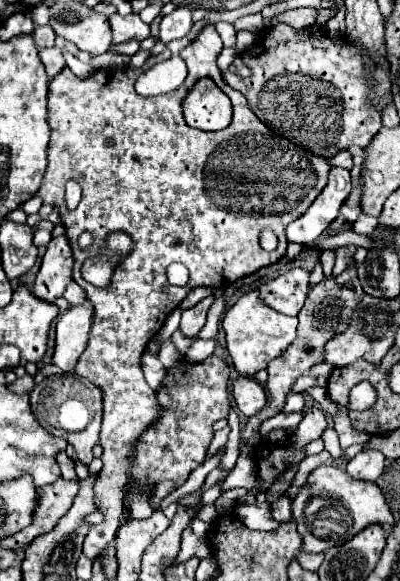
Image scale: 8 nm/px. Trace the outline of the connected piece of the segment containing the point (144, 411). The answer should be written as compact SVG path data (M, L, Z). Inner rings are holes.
M207 24L207 26L197 34L197 38L195 38L187 48L181 50L181 58L183 58L185 64L187 64L187 78L185 78L185 82L183 82L177 90L167 92L167 94L159 94L159 96L153 96L153 98L143 98L143 96L139 96L139 94L135 92L133 84L135 84L135 80L139 78L139 74L143 74L145 70L149 70L153 64L157 64L157 62L161 62L161 60L167 60L167 58L169 58L169 50L161 52L159 56L147 58L147 62L145 62L141 68L131 68L131 66L109 68L109 70L103 68L103 70L97 70L95 74L91 74L89 78L77 78L77 76L71 74L69 68L65 68L59 76L55 76L55 78L51 80L49 98L47 98L47 102L49 102L49 104L47 104L47 106L49 106L49 126L51 126L51 142L49 142L49 148L47 148L49 166L47 166L47 172L45 172L45 178L43 178L43 186L41 186L41 190L37 192L37 196L41 196L45 204L57 204L57 206L59 206L59 210L61 210L61 220L63 220L63 226L65 226L65 230L67 230L67 238L69 238L69 242L71 242L73 258L75 258L73 280L85 290L86 297L89 298L89 300L93 302L93 306L95 306L95 318L93 318L93 330L91 330L91 336L89 336L89 346L87 346L85 354L81 354L81 358L79 358L79 362L77 362L73 374L87 378L89 382L93 382L93 384L103 392L103 422L101 422L101 432L99 432L99 444L103 446L103 454L101 454L103 468L101 468L97 480L95 480L95 502L97 502L97 510L99 510L101 514L105 514L105 520L103 520L101 524L97 524L97 526L91 526L91 528L89 528L89 534L85 536L85 542L83 542L83 554L89 556L89 558L97 558L97 554L113 540L113 536L115 536L115 532L117 532L117 526L121 526L121 514L123 514L123 488L127 486L127 476L125 476L125 474L127 474L127 468L129 468L131 462L133 462L133 460L131 460L133 444L135 444L135 440L137 440L137 438L153 424L153 420L161 414L161 408L159 408L157 398L155 398L155 390L145 382L143 372L141 372L141 356L143 356L143 352L145 352L147 342L161 330L161 326L163 326L163 322L167 320L167 316L181 304L181 300L189 294L189 290L193 290L193 288L197 288L197 286L209 286L209 288L221 288L223 284L229 286L229 284L237 282L239 278L245 278L245 276L249 276L249 274L253 274L253 272L257 272L257 270L261 270L261 268L265 268L265 266L269 266L269 264L279 262L279 260L283 258L285 250L287 250L287 240L285 240L285 228L287 228L287 224L293 222L295 218L299 218L299 216L311 206L311 202L317 198L317 194L321 194L321 190L323 190L325 184L327 184L327 174L329 174L329 164L327 164L327 160L325 160L325 158L319 158L319 156L315 156L315 154L311 154L311 152L307 152L307 150L303 150L303 148L299 148L299 146L295 146L293 142L289 142L289 140L277 136L275 132L271 132L271 130L269 130L269 128L267 128L267 126L251 112L251 108L247 106L245 96L243 96L241 92L233 90L233 88L223 80L221 70L217 68L217 56L219 56L219 52L221 52L221 48L223 48L223 42L221 42L221 38L219 38L215 26L213 26L213 24ZM203 76L211 76L211 78L215 80L215 84L217 84L217 86L231 98L231 102L233 102L233 122L231 122L225 130L219 130L219 132L195 130L195 128L189 128L189 126L185 124L185 120L183 120L181 100L185 98L187 90L189 90L199 78L203 78ZM107 140L111 140L113 146L107 146ZM71 178L75 178L75 180L81 184L81 188L83 188L83 196L81 196L81 202L79 202L77 210L67 210L67 206L65 206L65 194L63 194L63 192L65 192L65 182L71 180ZM263 228L271 228L271 230L279 236L279 246L277 246L275 252L265 252L265 250L259 246L259 232L261 232ZM85 230L93 234L93 244L91 244L89 248L83 250L83 248L77 244L77 240L79 240L79 236L81 236ZM113 230L123 230L123 232L131 234L131 238L133 238L133 242L135 242L135 250L133 250L133 252L123 260L123 264L115 270L113 280L111 280L111 286L107 286L107 288L97 288L97 286L93 286L93 284L89 284L89 282L83 280L83 276L81 276L81 262L83 262L89 254L95 254L95 252L99 250L97 244L105 242L105 234L111 234ZM171 262L187 264L187 268L189 268L189 272L191 272L191 274L189 274L189 284L187 284L187 286L177 288L177 286L171 286L171 284L167 282L167 266L169 266Z

